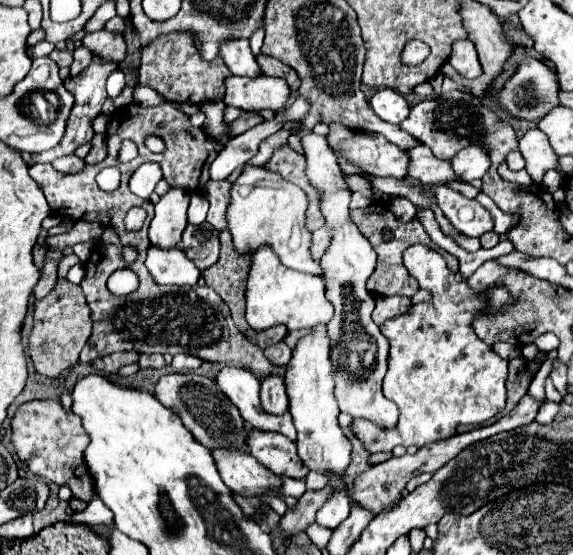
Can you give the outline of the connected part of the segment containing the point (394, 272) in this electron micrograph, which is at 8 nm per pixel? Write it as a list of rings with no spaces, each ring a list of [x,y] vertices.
[[[370,204],[364,210],[352,210],[352,220],[356,222],[358,230],[368,238],[368,242],[372,244],[372,248],[378,254],[378,268],[372,272],[370,282],[368,282],[368,290],[372,294],[380,294],[380,296],[414,296],[418,290],[418,282],[408,274],[408,270],[402,264],[402,252],[414,244],[424,244],[434,248],[436,252],[440,252],[444,256],[444,260],[450,266],[450,272],[456,272],[456,258],[450,256],[448,252],[444,252],[440,246],[436,246],[430,236],[426,236],[426,230],[422,228],[422,224],[418,224],[416,220],[412,222],[402,222],[400,218],[394,216],[394,212],[390,210],[388,204]]]

